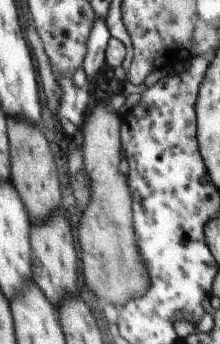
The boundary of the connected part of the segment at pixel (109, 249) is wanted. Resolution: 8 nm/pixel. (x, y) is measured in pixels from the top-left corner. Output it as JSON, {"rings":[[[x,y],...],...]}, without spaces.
{"rings":[[[91,104],[81,126],[83,130],[83,168],[91,180],[91,200],[85,206],[77,228],[77,244],[81,250],[81,276],[85,288],[103,304],[113,304],[117,310],[141,298],[151,288],[151,276],[137,246],[137,232],[133,226],[133,194],[129,178],[119,172],[121,150],[119,134],[121,120],[111,108]]]}

